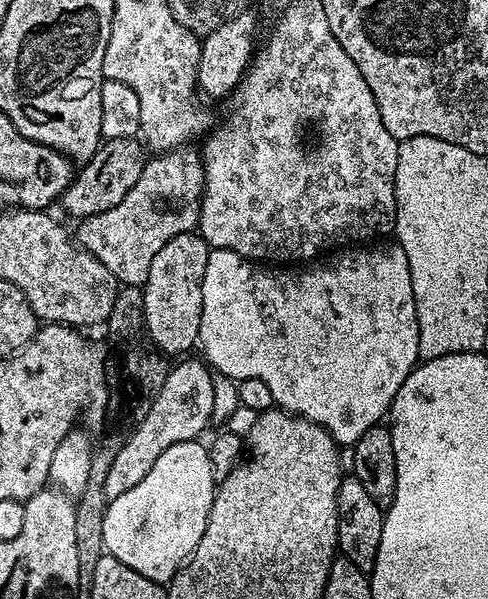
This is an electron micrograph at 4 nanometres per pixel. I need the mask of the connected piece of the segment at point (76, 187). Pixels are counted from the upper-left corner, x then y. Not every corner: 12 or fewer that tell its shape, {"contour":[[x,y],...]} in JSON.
{"contour":[[133,137],[103,140],[60,205],[77,219],[116,207],[148,153]]}

